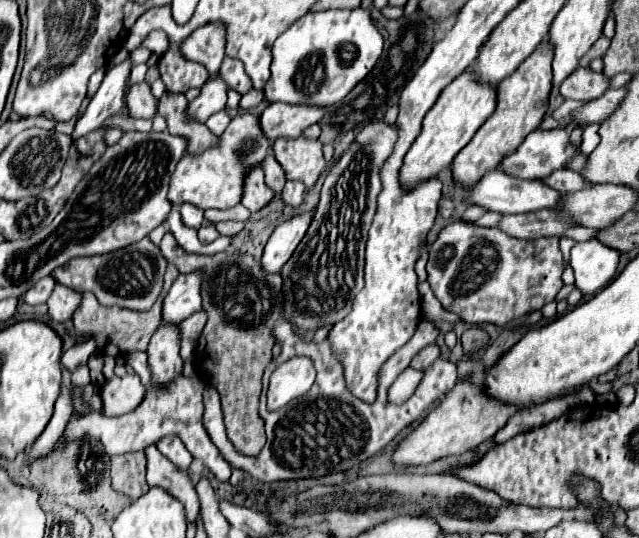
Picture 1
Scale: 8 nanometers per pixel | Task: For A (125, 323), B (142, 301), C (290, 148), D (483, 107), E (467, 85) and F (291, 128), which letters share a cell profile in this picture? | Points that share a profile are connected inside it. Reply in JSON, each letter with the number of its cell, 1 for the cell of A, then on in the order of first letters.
{"A":1,"B":2,"C":3,"D":4,"E":4,"F":5}

